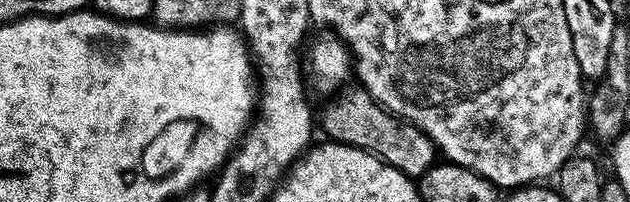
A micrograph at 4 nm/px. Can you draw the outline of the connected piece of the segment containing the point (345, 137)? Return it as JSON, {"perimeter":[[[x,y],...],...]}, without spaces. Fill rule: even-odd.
{"perimeter":[[[344,88],[338,94],[340,97],[336,99],[335,105],[329,106],[323,114],[318,114],[318,124],[327,132],[326,136],[332,141],[341,142],[342,145],[352,145],[382,157],[387,165],[392,165],[407,177],[423,177],[425,171],[429,171],[437,161],[437,150],[429,135],[425,135],[425,131],[421,131],[413,122],[404,121],[382,105],[378,105],[366,89],[354,88]]]}

